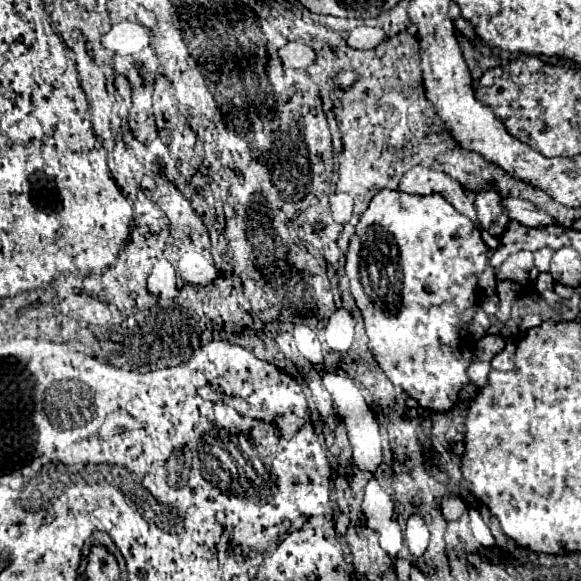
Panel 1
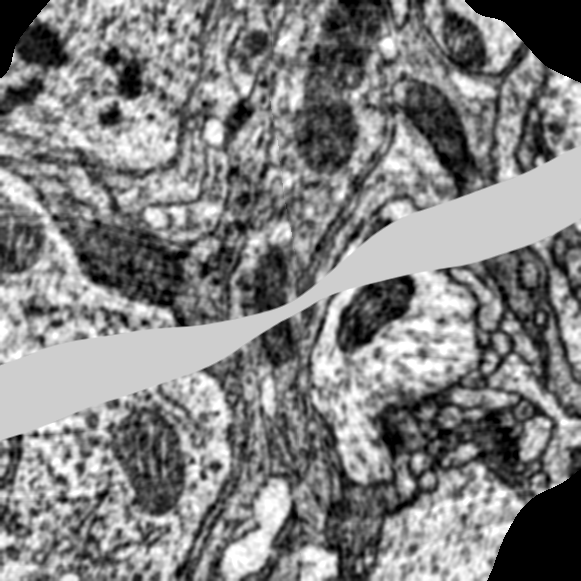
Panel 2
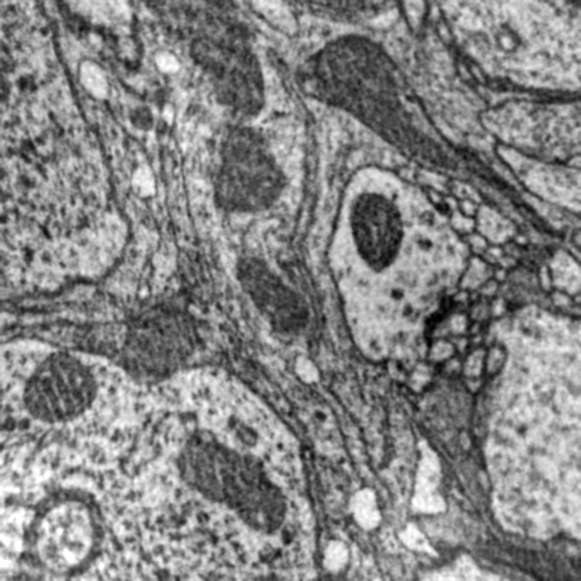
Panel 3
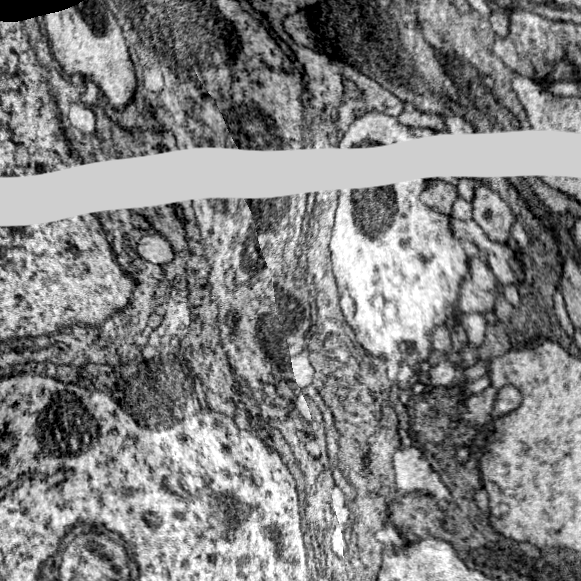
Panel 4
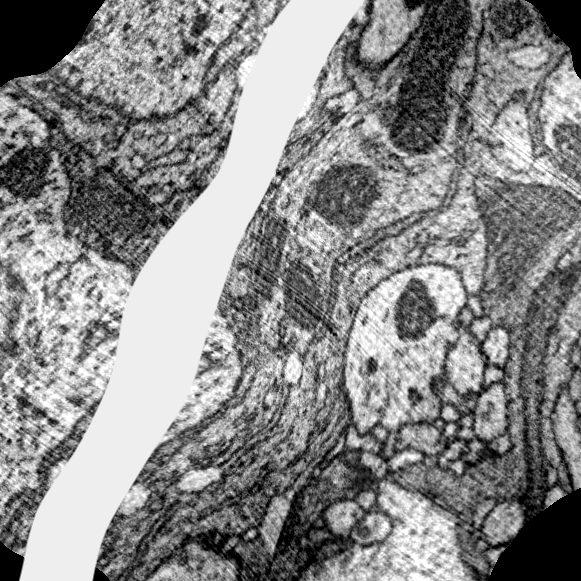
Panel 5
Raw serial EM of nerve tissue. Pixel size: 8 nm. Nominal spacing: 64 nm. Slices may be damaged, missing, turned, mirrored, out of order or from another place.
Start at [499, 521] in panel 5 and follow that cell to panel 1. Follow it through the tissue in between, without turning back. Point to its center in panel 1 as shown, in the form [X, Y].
[567, 266]

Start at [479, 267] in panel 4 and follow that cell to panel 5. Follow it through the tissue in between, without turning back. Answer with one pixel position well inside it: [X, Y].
[430, 441]

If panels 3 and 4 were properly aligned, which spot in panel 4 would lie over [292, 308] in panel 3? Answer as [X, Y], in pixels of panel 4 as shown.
[293, 313]

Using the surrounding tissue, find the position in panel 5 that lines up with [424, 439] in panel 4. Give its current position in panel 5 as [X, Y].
[300, 504]

